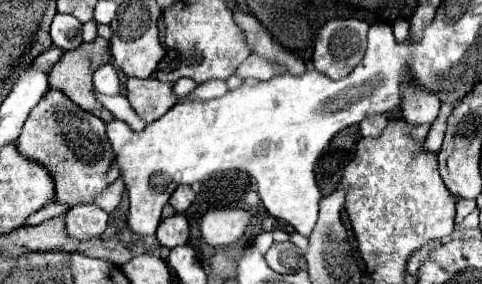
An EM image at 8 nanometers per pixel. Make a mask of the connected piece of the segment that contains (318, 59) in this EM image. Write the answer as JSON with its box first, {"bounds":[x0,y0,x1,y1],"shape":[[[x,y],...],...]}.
{"bounds":[314,18,368,78],"shape":[[[340,18],[344,22],[326,22],[320,26],[314,42],[314,68],[320,74],[328,74],[328,78],[344,78],[348,76],[364,58],[366,52],[366,34],[368,24],[356,18]]]}

